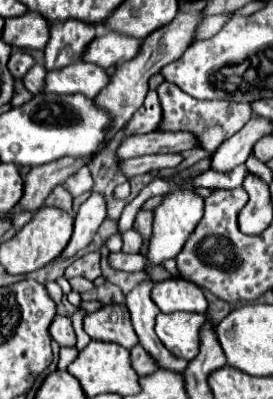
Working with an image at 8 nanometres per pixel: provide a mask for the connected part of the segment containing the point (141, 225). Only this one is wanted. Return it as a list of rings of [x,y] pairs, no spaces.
[[[140,209],[136,213],[136,219],[134,219],[134,229],[142,235],[142,247],[140,247],[140,255],[148,253],[148,241],[152,237],[152,219],[154,219],[154,213],[152,211],[146,211],[146,209]]]

